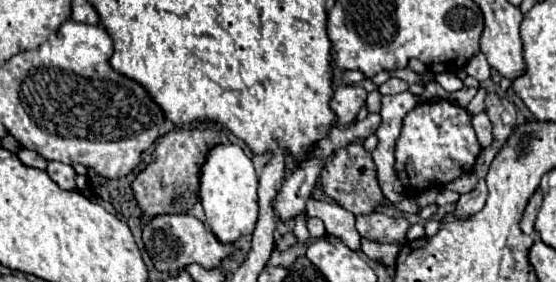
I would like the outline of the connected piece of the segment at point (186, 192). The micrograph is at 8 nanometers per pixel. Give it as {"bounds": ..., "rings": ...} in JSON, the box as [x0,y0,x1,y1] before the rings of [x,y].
{"bounds":[132,129,228,219],"rings":[[[190,129],[190,131],[172,131],[166,133],[162,143],[156,145],[152,153],[152,161],[148,167],[134,179],[132,191],[138,201],[144,219],[152,219],[156,215],[172,215],[186,213],[196,205],[198,199],[198,183],[200,183],[200,167],[206,161],[206,155],[212,147],[220,143],[228,143],[226,137],[210,137],[212,133]]]}

